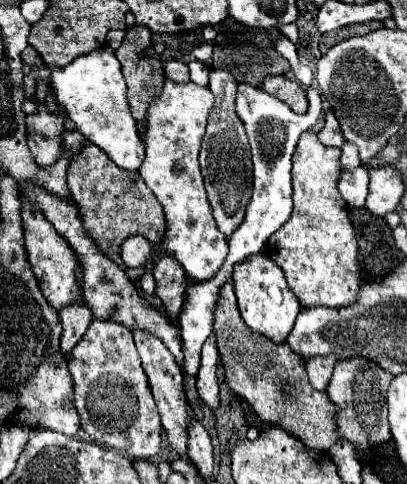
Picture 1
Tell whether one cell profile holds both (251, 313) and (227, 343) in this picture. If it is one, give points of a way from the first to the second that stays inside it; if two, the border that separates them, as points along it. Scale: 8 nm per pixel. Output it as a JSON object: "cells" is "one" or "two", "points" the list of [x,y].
{"cells":"two","points":[[232,279],[238,308],[246,326],[252,332],[262,334],[262,336],[269,338],[272,342],[286,342]]}

